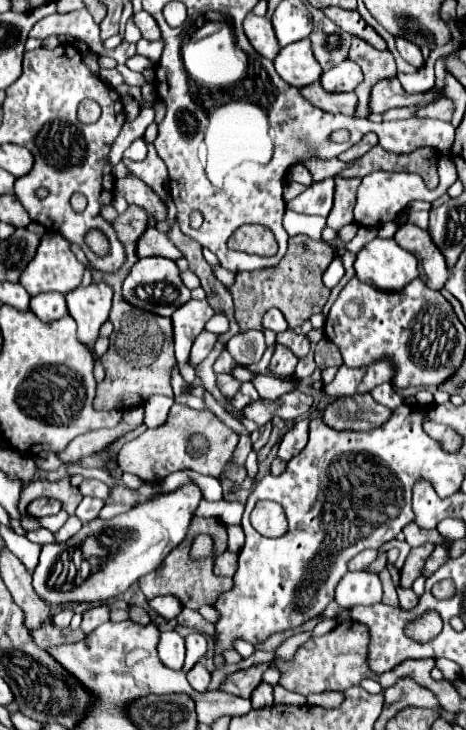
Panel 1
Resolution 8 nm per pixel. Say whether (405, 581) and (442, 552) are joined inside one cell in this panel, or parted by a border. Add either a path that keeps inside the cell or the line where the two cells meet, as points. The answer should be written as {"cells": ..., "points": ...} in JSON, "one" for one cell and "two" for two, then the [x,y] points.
{"cells":"two","points":[[421,576],[422,569],[424,568],[424,565],[426,564],[428,557],[432,554],[432,551],[434,551],[435,546]]}

